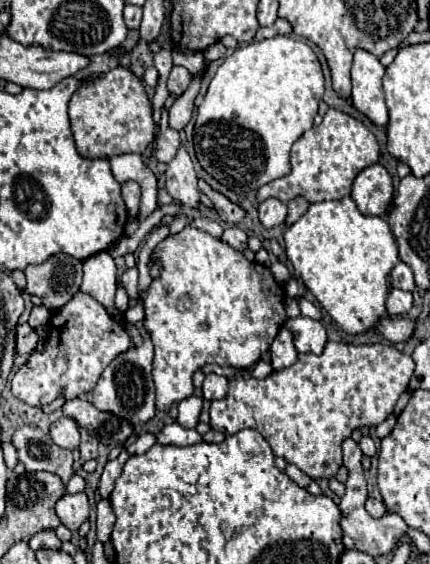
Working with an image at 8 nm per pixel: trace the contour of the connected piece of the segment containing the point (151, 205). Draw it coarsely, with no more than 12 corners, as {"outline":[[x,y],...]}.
{"outline":[[139,153],[113,155],[117,181],[133,179],[143,197],[139,221],[157,207],[157,177]]}

